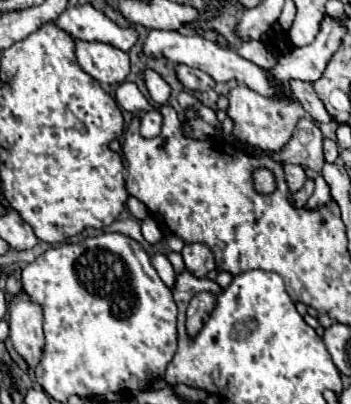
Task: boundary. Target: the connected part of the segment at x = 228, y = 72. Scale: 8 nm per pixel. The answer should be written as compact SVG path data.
M150 30L148 36L146 36L146 42L144 42L144 54L150 56L150 58L168 58L170 62L198 68L198 70L210 74L216 82L238 80L238 82L246 84L250 90L260 92L264 96L280 94L280 84L268 80L264 68L260 68L260 66L244 60L242 56L238 56L232 50L220 48L218 44L214 44L212 40L206 40L202 36L184 36L184 34L176 32L176 30Z

